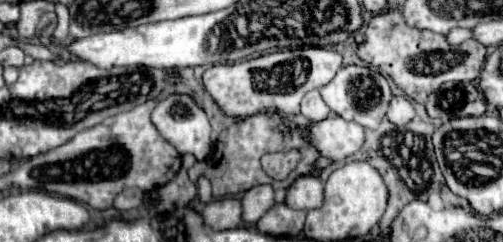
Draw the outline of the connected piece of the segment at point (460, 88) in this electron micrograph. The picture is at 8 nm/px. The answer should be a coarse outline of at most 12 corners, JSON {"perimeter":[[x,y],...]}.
{"perimeter":[[444,83],[426,101],[432,119],[484,115],[470,83]]}

